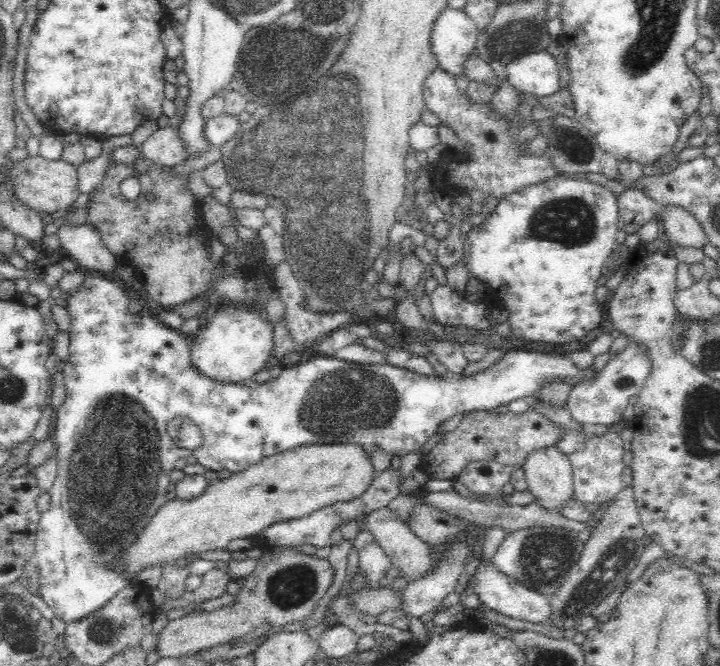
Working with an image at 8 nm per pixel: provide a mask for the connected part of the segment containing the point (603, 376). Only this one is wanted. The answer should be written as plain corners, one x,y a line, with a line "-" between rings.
630,340
629,344
618,355
610,358
596,378
582,385
574,385
568,396
567,410
572,419
582,425
614,425
622,420
630,398
643,390
650,374
651,359
642,353
642,349

